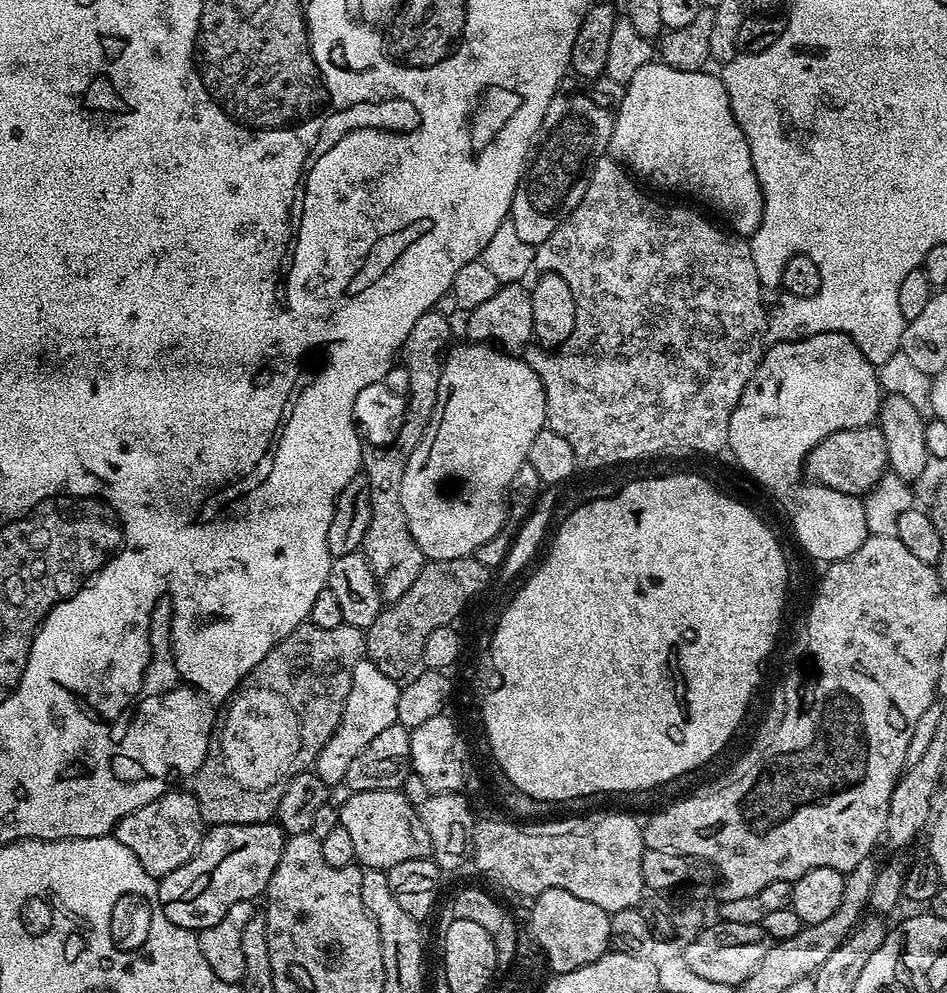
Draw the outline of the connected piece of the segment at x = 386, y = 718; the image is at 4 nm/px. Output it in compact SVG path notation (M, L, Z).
M361 658L354 666L354 674L350 682L350 694L346 698L346 706L342 710L342 718L338 722L338 730L322 746L318 758L314 762L314 771L322 782L329 786L343 785L346 778L346 769L349 768L350 762L366 750L370 738L382 734L386 726L397 723L396 715L398 714L398 698L400 697L401 685L393 677L382 674L378 666L367 658Z

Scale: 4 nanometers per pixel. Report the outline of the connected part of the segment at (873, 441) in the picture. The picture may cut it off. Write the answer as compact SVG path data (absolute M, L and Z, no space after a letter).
M875 423L838 430L822 438L822 442L818 442L818 446L814 446L814 450L810 450L804 459L804 476L809 481L861 498L866 497L888 471L886 438L882 438L882 430Z

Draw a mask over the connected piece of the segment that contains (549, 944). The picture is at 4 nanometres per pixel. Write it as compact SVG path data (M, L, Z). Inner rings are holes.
M546 890L535 897L532 904L532 925L530 931L535 936L547 967L553 973L578 970L578 966L586 966L609 951L610 913L602 910L602 906L594 906L594 902L586 902L586 898L578 898L570 894L570 890Z

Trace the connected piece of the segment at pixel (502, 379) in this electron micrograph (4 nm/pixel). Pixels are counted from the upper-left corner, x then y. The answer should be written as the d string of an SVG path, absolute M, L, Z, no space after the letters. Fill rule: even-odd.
M463 343L457 348L455 345L444 357L434 414L402 474L402 510L414 542L418 542L428 560L471 556L482 542L490 542L502 530L510 482L528 462L530 445L546 427L546 394L538 374L530 370L528 363L491 344Z

